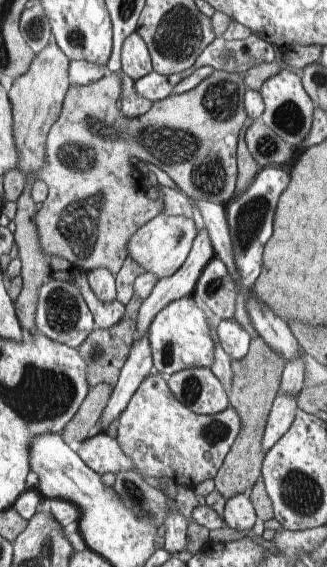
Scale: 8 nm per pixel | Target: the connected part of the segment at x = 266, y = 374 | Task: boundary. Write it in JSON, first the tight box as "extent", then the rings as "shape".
{"extent":[213,337,286,499],"shape":[[[259,337],[250,341],[248,354],[231,364],[231,391],[228,403],[240,415],[242,426],[231,451],[227,454],[221,469],[213,478],[215,490],[224,499],[231,499],[237,494],[249,494],[252,487],[262,476],[264,454],[261,442],[266,428],[268,415],[280,388],[282,371],[286,361],[268,348],[268,345]]]}

